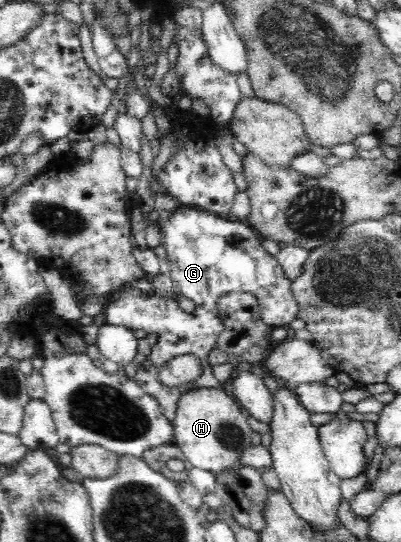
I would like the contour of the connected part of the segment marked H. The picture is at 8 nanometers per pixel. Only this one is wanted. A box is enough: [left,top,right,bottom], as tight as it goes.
[172,387,254,475]

